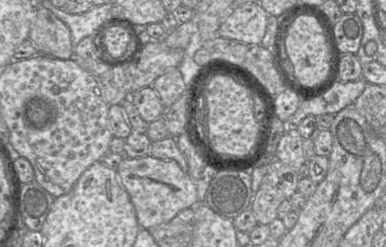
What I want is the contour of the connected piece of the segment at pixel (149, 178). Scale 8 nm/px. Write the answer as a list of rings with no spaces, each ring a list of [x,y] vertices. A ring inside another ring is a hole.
[[[150,155],[124,158],[117,169],[121,185],[127,192],[141,228],[155,228],[172,220],[184,209],[199,204],[195,181],[174,160],[162,160]]]

